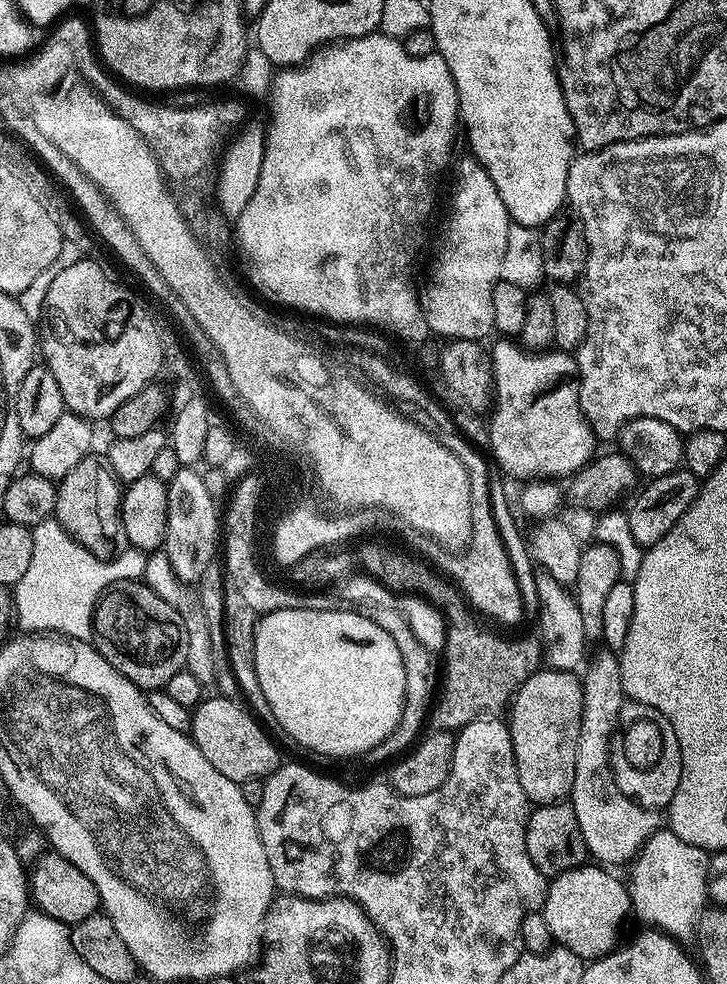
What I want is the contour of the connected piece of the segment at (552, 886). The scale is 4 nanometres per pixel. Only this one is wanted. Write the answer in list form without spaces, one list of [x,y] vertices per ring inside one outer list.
[[[585,866],[563,872],[549,883],[544,899],[542,917],[548,932],[561,948],[570,950],[585,962],[599,960],[617,947],[620,927],[632,912],[628,885],[623,879],[611,876],[604,866]]]

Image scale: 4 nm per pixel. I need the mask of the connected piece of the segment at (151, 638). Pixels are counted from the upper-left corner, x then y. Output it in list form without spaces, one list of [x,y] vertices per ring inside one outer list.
[[[143,579],[119,580],[117,584],[111,584],[96,601],[96,612],[92,615],[95,635],[101,636],[108,643],[106,655],[109,662],[142,690],[167,689],[170,678],[185,671],[188,635],[184,632],[181,609],[173,604],[171,599],[158,598],[158,594],[154,594],[154,590],[150,590],[150,586],[145,584]]]

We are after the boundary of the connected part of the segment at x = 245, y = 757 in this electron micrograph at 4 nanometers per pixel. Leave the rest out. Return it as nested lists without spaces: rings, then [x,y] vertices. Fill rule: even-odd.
[[[212,694],[201,699],[192,712],[191,738],[206,754],[206,762],[218,770],[218,774],[226,774],[226,778],[234,781],[264,780],[272,775],[282,763],[278,749],[272,745],[269,733],[263,724],[252,715],[243,703],[227,700],[219,694]]]

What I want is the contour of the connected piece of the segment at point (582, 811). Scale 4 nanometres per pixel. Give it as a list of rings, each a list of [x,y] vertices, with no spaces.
[[[577,782],[570,797],[574,814],[578,814],[578,826],[588,847],[588,855],[604,866],[620,864],[623,860],[631,861],[644,845],[644,841],[658,828],[655,818],[652,817],[655,815],[651,811],[645,810],[627,796],[613,795],[603,796],[598,789],[591,788],[584,782]]]

